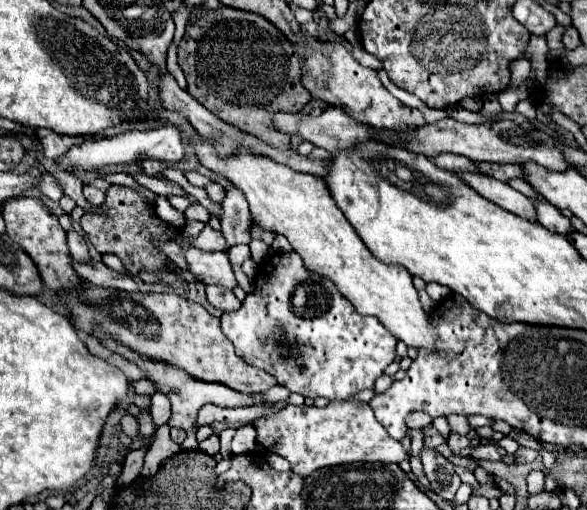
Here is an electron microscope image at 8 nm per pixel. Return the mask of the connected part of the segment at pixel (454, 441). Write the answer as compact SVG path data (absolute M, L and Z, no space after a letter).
M451 433L451 435L449 435L449 441L447 441L447 445L449 445L449 449L451 449L453 453L459 453L461 449L469 447L469 439L467 439L467 437L463 437L463 435Z

